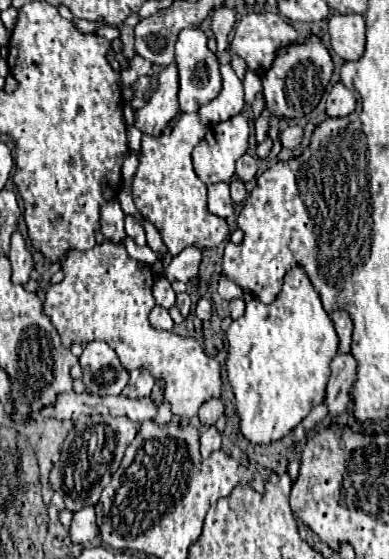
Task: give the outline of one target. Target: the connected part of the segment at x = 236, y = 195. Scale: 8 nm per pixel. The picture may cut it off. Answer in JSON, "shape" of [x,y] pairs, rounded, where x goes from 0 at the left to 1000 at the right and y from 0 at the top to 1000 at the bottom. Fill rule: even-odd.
{"shape":[[[594,320],[594,356],[599,363],[620,363],[630,360],[630,331],[620,320]]]}

